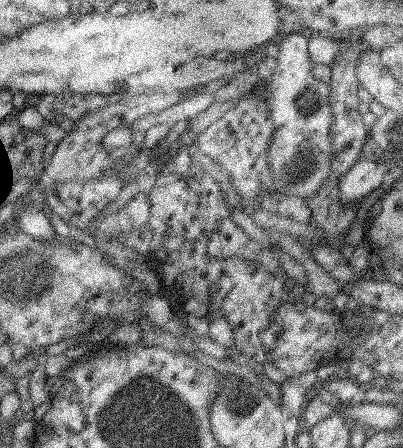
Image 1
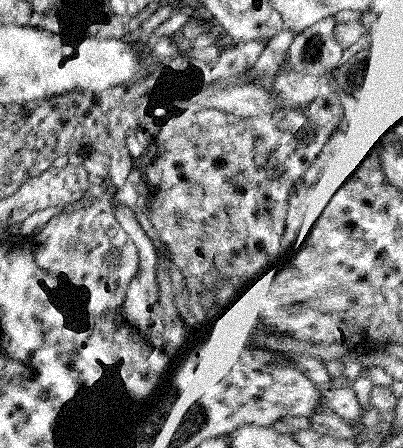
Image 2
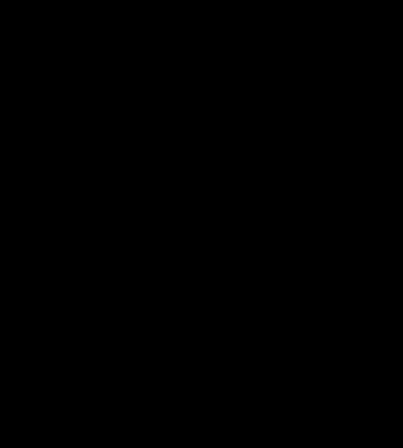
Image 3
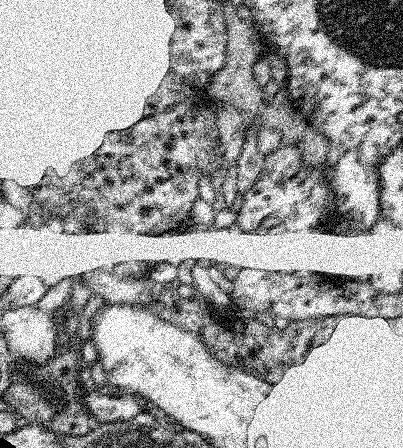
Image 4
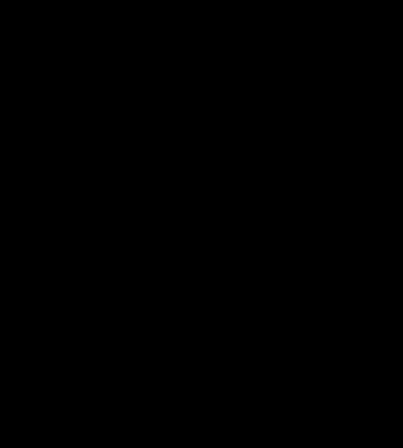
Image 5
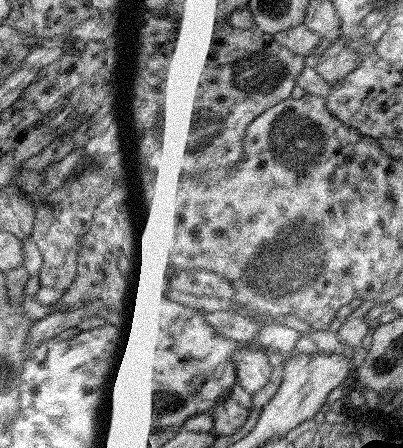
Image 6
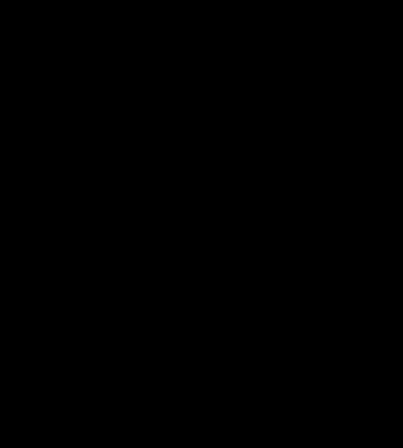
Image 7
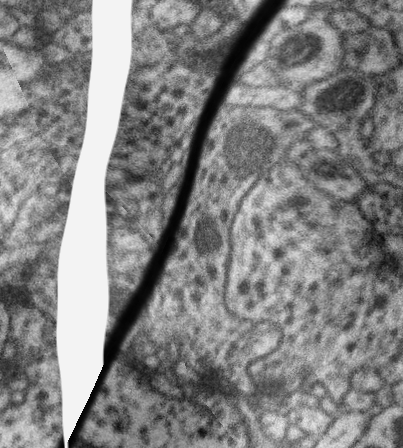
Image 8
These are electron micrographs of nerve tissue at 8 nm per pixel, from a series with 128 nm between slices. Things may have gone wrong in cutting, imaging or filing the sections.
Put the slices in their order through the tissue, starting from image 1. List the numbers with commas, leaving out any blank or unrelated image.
1, 4, 2, 8, 6

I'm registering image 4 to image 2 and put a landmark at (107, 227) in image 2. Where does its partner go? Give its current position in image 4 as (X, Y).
(254, 208)

